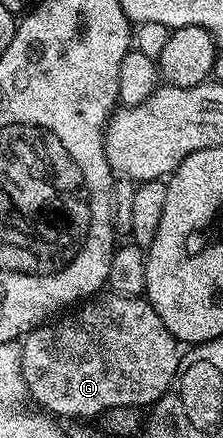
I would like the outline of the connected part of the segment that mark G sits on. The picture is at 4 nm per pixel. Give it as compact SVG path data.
M104 293L73 311L76 312L35 327L21 342L21 371L33 402L35 399L39 408L57 418L68 419L96 419L108 409L141 408L157 403L169 390L182 353L177 339L149 303L140 297Z

